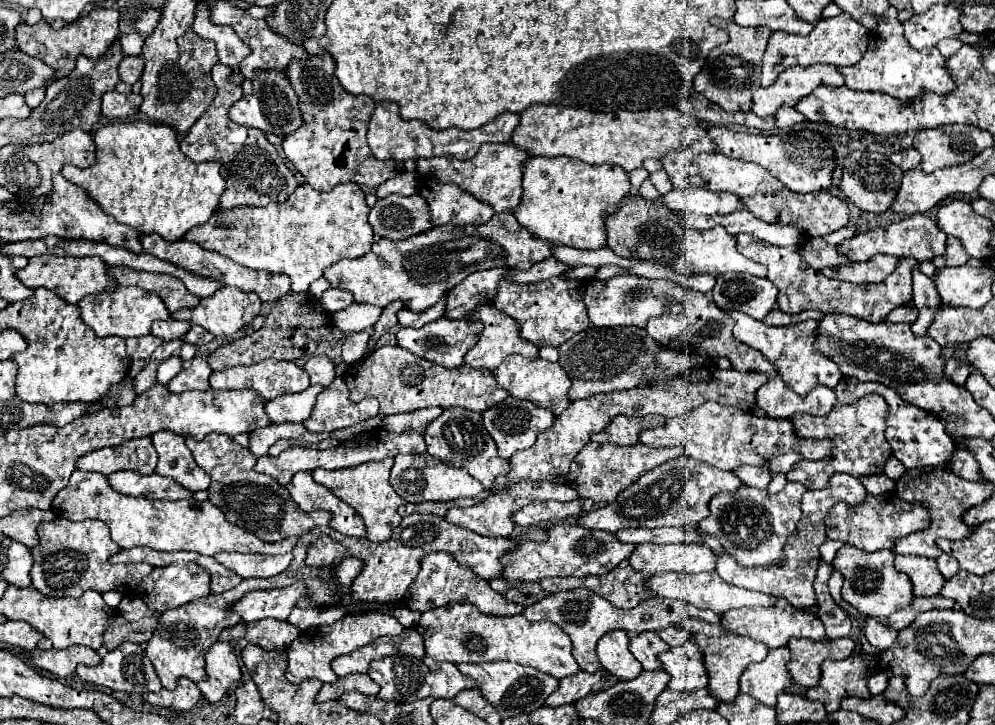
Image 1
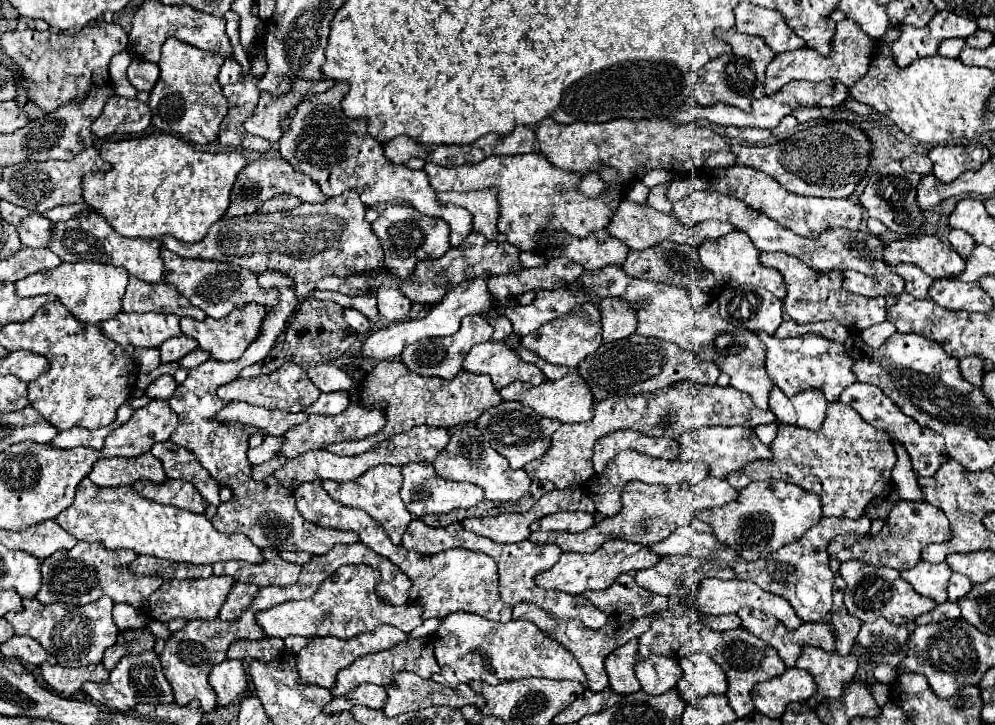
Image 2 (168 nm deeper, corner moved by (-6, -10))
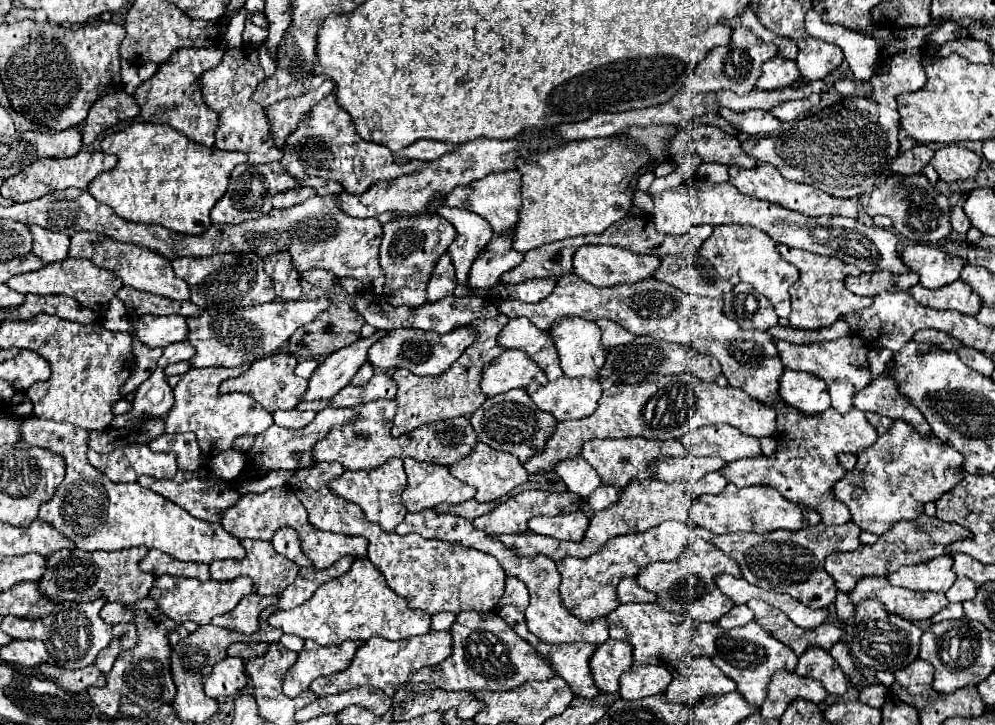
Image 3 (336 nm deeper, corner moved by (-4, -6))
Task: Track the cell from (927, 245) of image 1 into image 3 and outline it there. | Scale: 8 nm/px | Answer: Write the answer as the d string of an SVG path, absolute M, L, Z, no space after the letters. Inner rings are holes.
M907 245L901 259L911 271L919 273L921 285L927 289L939 289L957 281L963 269L961 257L931 245Z

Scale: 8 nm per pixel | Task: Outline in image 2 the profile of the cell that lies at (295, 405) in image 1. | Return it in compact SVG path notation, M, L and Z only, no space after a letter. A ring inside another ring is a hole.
M321 393L321 397L309 405L305 411L311 413L319 413L319 415L337 415L343 409L347 409L349 405L349 395L347 393Z

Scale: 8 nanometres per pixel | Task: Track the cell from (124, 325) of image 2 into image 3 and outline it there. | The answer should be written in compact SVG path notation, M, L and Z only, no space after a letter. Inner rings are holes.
M143 315L133 321L135 337L149 347L167 347L171 343L185 341L189 335L185 317L169 315L169 317L153 317Z

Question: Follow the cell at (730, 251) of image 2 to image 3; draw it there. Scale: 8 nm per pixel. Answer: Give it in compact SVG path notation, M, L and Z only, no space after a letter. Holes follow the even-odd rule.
M717 225L713 235L705 239L701 245L701 257L705 257L715 271L727 279L731 285L749 283L761 295L765 295L777 317L789 317L791 301L789 301L789 287L799 279L799 269L787 263L777 253L777 243L763 231L751 225Z

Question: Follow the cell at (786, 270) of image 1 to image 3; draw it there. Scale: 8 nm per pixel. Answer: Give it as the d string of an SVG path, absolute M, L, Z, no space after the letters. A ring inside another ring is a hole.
M779 245L779 253L785 261L789 261L791 265L795 265L801 271L801 279L789 289L791 305L793 305L793 311L789 315L789 325L791 327L795 327L795 329L829 327L841 315L851 313L851 311L859 311L859 309L869 307L873 303L873 299L855 297L851 291L845 289L843 279L849 273L855 273L855 271L859 273L859 269L855 265L847 265L843 261L837 261L835 257L821 257L821 255L815 255L815 253L805 253L801 249L791 249L787 245Z

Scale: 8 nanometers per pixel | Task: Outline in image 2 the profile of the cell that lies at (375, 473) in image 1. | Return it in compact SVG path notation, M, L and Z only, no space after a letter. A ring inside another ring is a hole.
M377 465L363 473L359 479L347 481L347 483L337 483L337 481L323 481L323 489L341 505L353 507L353 509L363 509L369 513L391 537L395 545L401 545L401 537L405 535L411 513L405 509L401 497L399 497L399 487L401 487L401 467L399 465Z

